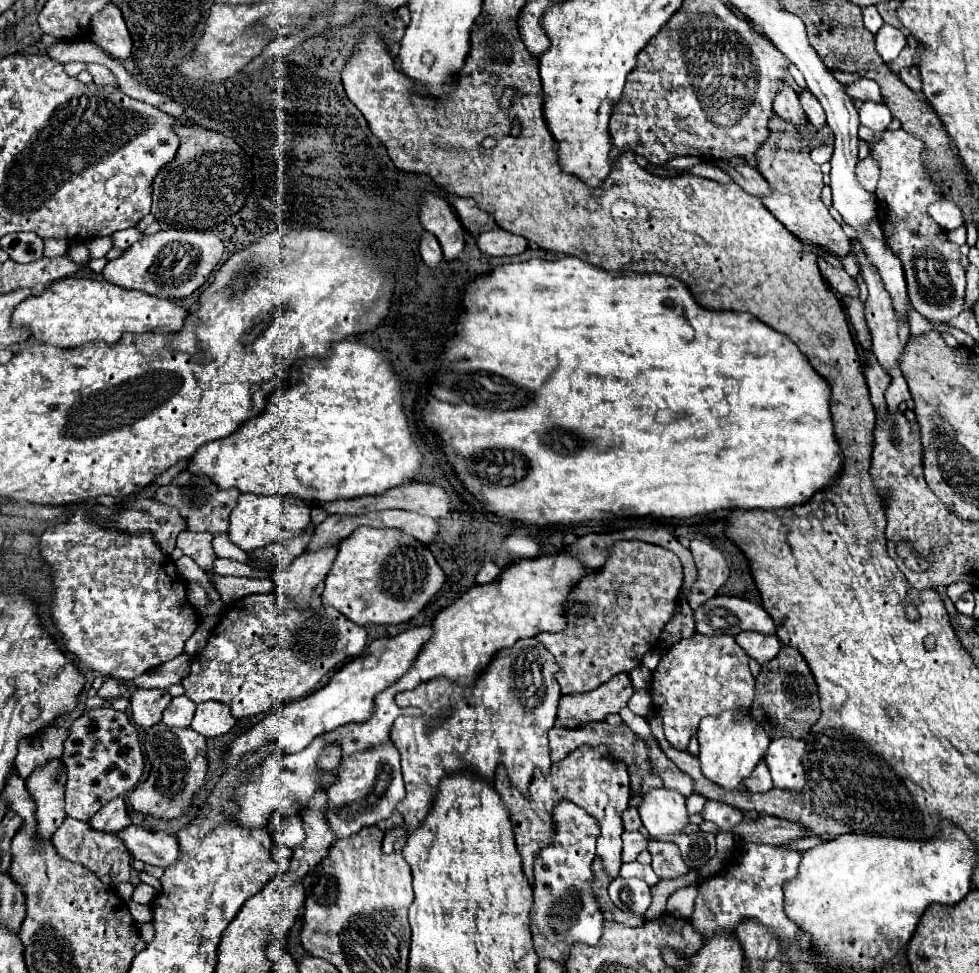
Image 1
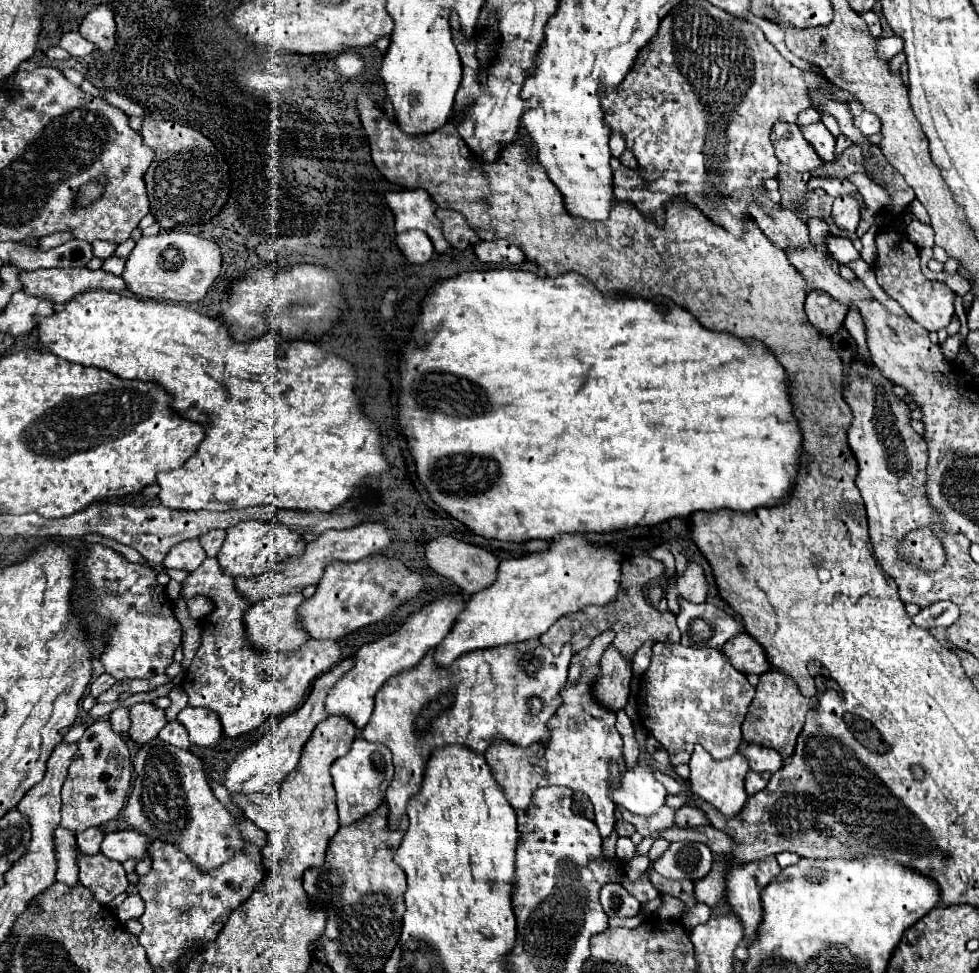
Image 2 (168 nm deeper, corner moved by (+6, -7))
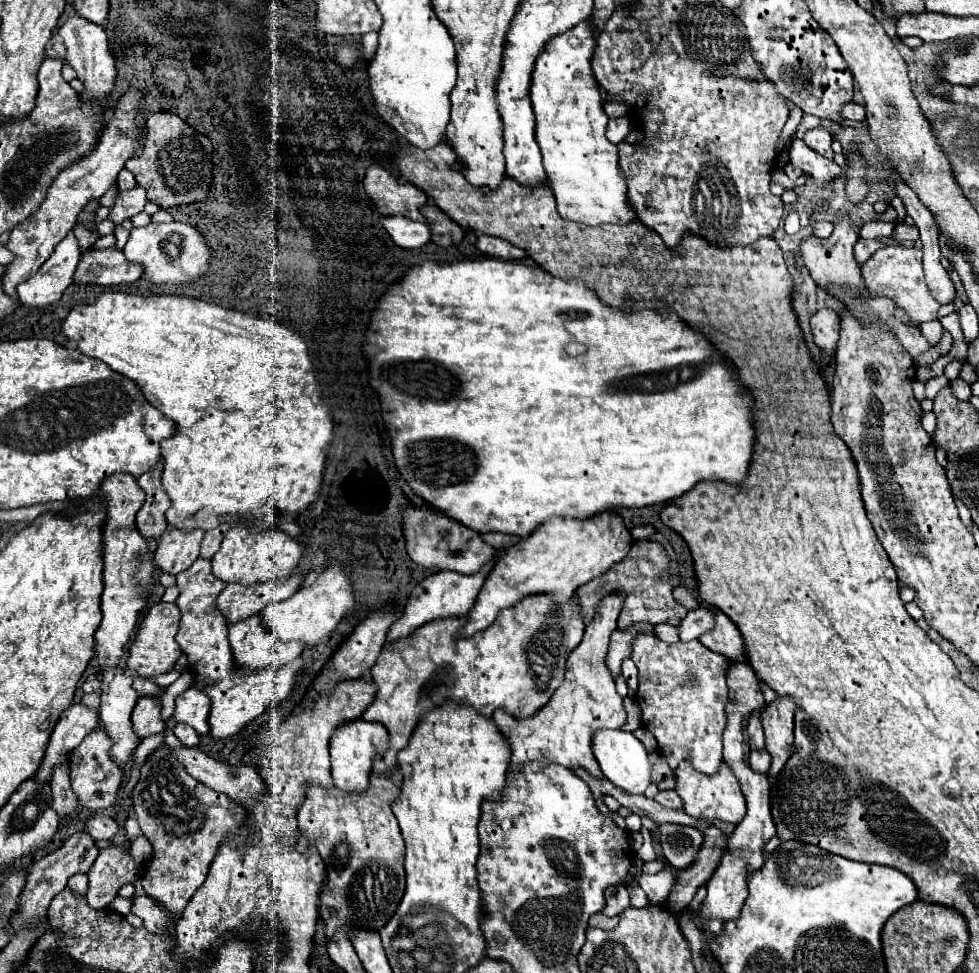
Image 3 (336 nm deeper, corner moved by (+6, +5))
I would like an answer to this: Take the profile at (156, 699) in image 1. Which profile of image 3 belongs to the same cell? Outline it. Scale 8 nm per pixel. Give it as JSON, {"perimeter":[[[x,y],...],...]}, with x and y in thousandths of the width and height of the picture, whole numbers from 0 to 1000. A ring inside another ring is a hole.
{"perimeter":[[[144,715],[136,730],[136,752],[142,758],[162,754],[169,748],[164,740],[164,719],[154,715]]]}

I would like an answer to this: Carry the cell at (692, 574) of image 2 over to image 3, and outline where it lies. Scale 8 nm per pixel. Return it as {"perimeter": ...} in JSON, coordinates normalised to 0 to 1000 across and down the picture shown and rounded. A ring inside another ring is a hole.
{"perimeter":[[[694,600],[692,604],[687,604],[687,610],[689,610],[689,615],[694,615],[694,619],[696,619],[696,621],[698,621],[702,627],[706,627],[706,625],[714,623],[710,608],[708,608],[706,604],[698,602],[698,600]]]}

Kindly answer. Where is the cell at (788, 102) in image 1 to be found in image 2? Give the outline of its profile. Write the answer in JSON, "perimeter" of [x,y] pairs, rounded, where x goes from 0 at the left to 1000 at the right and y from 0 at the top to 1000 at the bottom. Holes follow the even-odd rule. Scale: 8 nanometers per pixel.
{"perimeter":[[[794,125],[788,136],[788,146],[796,166],[808,171],[814,177],[832,177],[841,171],[841,164],[828,154],[828,148],[820,142],[814,127]]]}

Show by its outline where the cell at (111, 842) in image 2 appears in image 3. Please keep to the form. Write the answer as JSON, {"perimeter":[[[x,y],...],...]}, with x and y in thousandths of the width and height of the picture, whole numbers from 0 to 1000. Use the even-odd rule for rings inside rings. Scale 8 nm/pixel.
{"perimeter":[[[95,839],[89,843],[89,855],[97,861],[97,863],[113,863],[122,857],[122,845],[117,841],[111,839]]]}

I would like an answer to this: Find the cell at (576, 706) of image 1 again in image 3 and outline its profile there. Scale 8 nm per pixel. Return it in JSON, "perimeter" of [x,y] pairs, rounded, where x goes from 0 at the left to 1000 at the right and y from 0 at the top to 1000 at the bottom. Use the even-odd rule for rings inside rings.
{"perimeter":[[[645,643],[646,647],[638,650],[626,650],[624,652],[624,662],[622,662],[620,670],[620,687],[624,689],[626,697],[630,699],[634,693],[634,682],[637,677],[644,676],[646,669],[646,659],[653,652],[653,647],[649,643]]]}

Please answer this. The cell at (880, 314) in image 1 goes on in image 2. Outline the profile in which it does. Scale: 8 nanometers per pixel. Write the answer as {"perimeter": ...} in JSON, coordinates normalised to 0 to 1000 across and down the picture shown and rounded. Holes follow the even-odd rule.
{"perimeter":[[[849,238],[849,240],[845,243],[843,251],[845,251],[845,257],[851,261],[851,265],[855,265],[855,269],[865,271],[867,267],[877,265],[877,259],[875,259],[873,253],[869,251],[869,247],[867,247],[867,245],[861,245],[861,243],[853,240],[853,238]]]}

